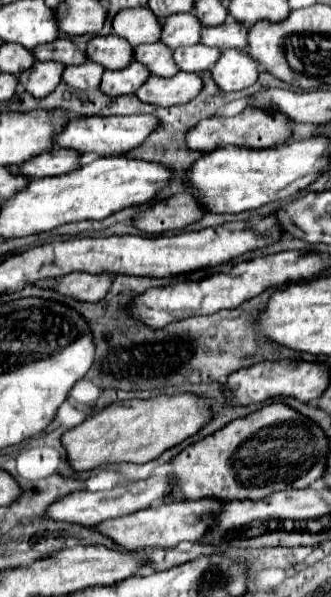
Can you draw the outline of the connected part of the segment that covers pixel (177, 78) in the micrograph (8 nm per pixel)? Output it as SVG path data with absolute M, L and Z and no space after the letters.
M179 71L173 77L149 77L135 95L151 105L173 107L189 103L203 89L203 79L197 73Z

